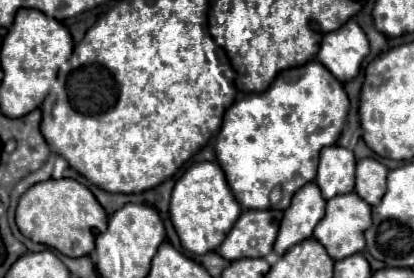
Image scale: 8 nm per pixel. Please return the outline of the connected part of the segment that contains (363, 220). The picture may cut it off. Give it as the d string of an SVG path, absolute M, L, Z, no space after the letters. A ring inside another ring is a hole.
M349 193L349 195L335 195L333 199L327 201L327 209L325 209L325 217L321 219L321 223L317 223L315 231L313 231L313 239L317 239L329 253L329 257L333 261L345 259L353 253L361 253L365 249L365 229L371 225L371 207L369 203L365 203L357 193Z

